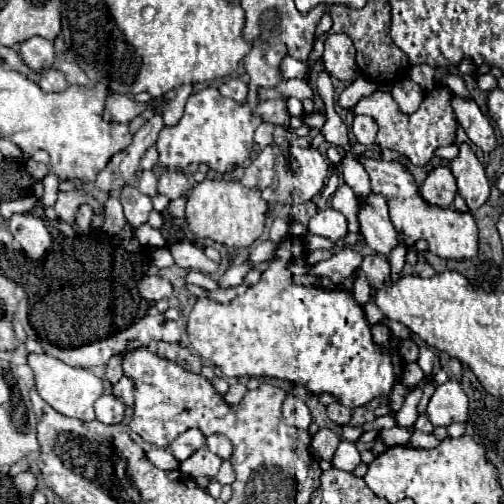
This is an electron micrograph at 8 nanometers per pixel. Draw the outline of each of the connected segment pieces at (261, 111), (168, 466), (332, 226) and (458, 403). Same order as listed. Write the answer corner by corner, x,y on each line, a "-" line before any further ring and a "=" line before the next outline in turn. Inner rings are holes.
270,99
270,101
262,101
258,103
258,107
254,107
254,115
258,115
264,123
272,123
272,125
286,125
286,129
290,133
308,133
308,127
300,127
300,129
292,129
290,127
290,115
286,111
286,103
284,99
=
156,447
156,449
148,451
146,457
148,457
148,461
150,461
152,465
156,465
158,469
164,469
164,471
178,469
178,461
176,461
166,449
158,449
158,447
=
322,209
310,219
308,233
326,237
330,241
338,241
348,233
348,225
346,225
346,219
344,219
344,215
340,211
=
448,379
438,385
428,403
428,419
434,427
448,427
452,423
464,423
468,419
468,397
456,379

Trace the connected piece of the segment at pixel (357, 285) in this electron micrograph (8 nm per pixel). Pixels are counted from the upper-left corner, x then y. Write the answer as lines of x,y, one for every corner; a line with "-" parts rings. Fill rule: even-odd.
356,269
354,275
356,275
356,281
354,281
354,291
352,291
352,295
354,295
354,301
356,301
360,307
364,307
364,305
370,301
370,285
368,285
368,281
366,281
366,277
362,275
360,269

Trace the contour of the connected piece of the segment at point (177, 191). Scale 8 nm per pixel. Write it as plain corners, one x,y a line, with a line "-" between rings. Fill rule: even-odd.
162,169
158,177
158,193
166,195
168,199
176,199
186,195
190,189
188,177
180,169

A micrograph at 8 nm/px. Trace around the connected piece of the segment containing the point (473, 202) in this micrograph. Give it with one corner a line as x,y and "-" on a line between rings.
460,145
460,155
452,161
450,169
456,177
458,193
466,201
470,211
482,207
490,195
490,183
482,163
476,159
468,145

